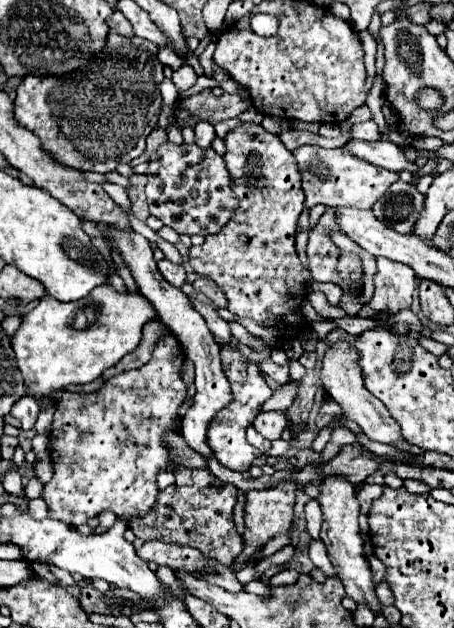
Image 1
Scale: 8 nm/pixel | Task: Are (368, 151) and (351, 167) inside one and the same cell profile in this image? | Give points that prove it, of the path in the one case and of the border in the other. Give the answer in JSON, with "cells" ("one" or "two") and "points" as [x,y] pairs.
{"cells":"two","points":[[343,147],[343,149],[347,150],[347,153],[364,162],[369,162],[370,164],[380,166],[380,168],[398,173]]}

